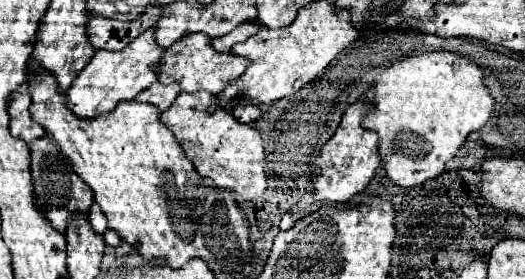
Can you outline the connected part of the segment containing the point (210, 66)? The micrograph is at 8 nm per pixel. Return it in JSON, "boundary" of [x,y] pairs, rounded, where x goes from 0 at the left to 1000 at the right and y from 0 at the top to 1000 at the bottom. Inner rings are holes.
{"boundary":[[[360,118],[352,140],[337,147],[333,161],[326,161],[326,176],[318,176],[310,190],[310,211],[303,219],[303,233],[295,240],[295,254],[303,262],[303,297],[322,305],[322,297],[341,297],[345,326],[356,333],[371,333],[371,326],[398,326],[398,333],[417,333],[429,319],[432,297],[440,297],[444,283],[451,283],[470,240],[470,211],[463,204],[448,204],[440,190],[413,190],[402,168],[402,140],[387,133],[387,118]]]}

